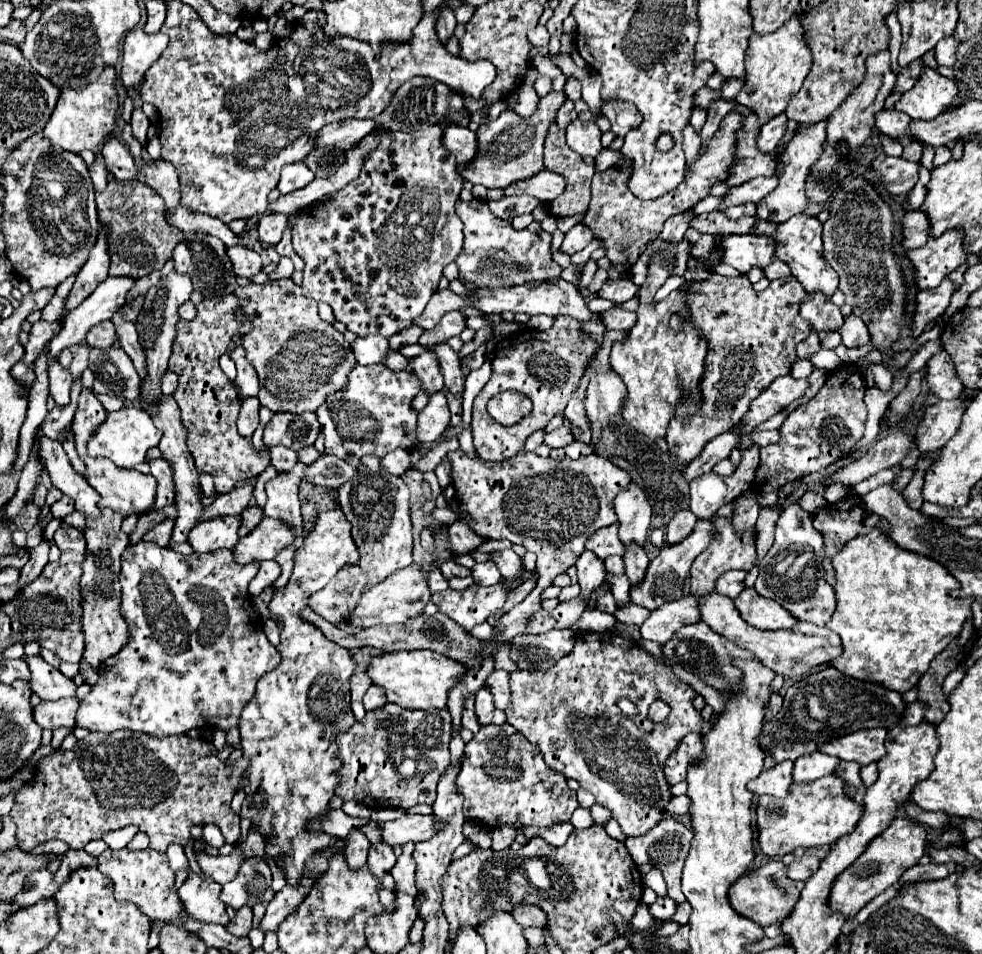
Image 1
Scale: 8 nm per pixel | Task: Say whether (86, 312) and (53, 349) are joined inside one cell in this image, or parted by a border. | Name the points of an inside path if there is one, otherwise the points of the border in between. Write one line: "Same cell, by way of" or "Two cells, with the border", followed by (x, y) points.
Same cell, by way of (74, 339)

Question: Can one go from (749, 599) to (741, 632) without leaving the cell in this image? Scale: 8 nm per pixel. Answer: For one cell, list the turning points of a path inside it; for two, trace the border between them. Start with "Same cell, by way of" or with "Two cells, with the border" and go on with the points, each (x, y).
Two cells, with the border (734, 600), (735, 607), (739, 610), (741, 617), (751, 627), (762, 630), (792, 629), (800, 622)

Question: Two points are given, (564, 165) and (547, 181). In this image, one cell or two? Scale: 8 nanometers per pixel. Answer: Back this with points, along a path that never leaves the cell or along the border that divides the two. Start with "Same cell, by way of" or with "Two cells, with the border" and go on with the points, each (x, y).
Two cells, with the border (546, 170), (554, 171), (567, 178), (565, 192), (554, 201), (551, 201), (551, 203), (546, 204)

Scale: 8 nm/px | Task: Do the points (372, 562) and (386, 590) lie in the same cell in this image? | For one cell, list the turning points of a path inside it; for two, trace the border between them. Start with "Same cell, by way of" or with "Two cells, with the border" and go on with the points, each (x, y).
Two cells, with the border (350, 620), (351, 613), (354, 613), (363, 593), (375, 588), (375, 585), (384, 581), (395, 571), (404, 569), (411, 565), (411, 563), (414, 563)

